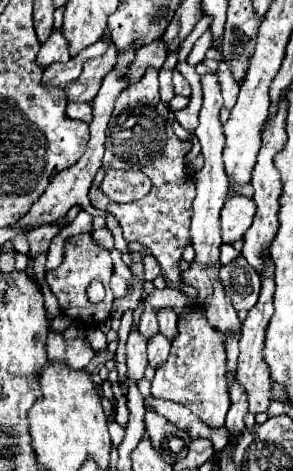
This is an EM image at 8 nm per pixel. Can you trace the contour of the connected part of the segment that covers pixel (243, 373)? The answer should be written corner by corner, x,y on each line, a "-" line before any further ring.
267,259
267,271
263,275
261,281
261,295
257,305
249,311
247,319
241,325
241,355
239,355
239,367
237,367
237,379
241,383
241,387
247,391
249,395
249,411
258,413
267,413
269,405
271,405
271,379
269,379
269,371
267,371
267,363
263,363
263,343
265,343
265,331
267,325
271,321
273,315
273,293
275,293
275,283
273,283
273,263
271,259

